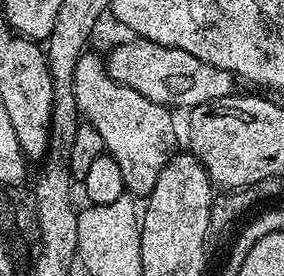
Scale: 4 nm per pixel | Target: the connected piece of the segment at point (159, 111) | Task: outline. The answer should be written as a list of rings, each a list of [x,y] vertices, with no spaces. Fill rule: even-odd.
[[[83,53],[74,66],[74,96],[81,115],[87,123],[91,123],[100,133],[106,146],[105,154],[110,155],[120,165],[120,173],[124,177],[126,191],[135,197],[149,197],[160,173],[176,154],[174,146],[178,143],[178,135],[174,132],[174,119],[167,108],[161,107],[156,101],[148,101],[148,97],[140,97],[136,89],[128,89],[110,78],[106,71],[103,56]]]

